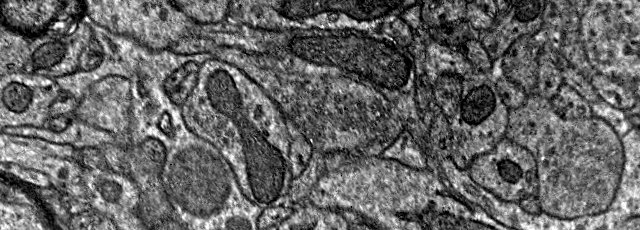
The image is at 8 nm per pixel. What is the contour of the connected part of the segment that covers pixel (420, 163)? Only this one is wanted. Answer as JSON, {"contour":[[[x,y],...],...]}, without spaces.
{"contour":[[[406,130],[401,132],[394,143],[380,156],[384,159],[396,160],[412,169],[427,169],[427,156]]]}

